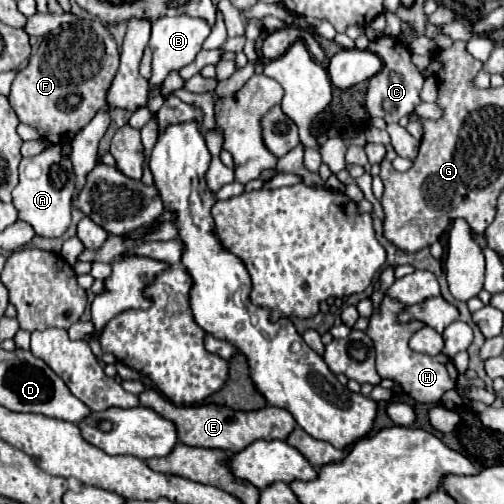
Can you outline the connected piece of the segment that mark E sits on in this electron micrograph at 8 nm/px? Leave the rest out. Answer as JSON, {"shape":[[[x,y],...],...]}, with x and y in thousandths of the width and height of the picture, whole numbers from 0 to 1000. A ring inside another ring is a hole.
{"shape":[[[288,774],[276,782],[280,806],[315,817],[323,829],[339,833],[355,849],[355,873],[371,885],[399,885],[399,889],[435,889],[458,901],[486,893],[506,873],[569,873],[569,865],[585,853],[589,837],[565,810],[530,806],[506,817],[474,817],[450,806],[431,802],[403,802],[403,806],[351,806],[335,798],[312,774]]]}

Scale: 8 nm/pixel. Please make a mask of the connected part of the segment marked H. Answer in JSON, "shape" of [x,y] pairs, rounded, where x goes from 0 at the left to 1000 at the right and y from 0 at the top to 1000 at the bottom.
{"shape":[[[760,583],[760,595],[752,603],[752,611],[736,623],[732,631],[732,651],[728,651],[728,667],[740,675],[744,683],[744,698],[748,698],[748,738],[756,750],[772,750],[784,754],[800,766],[800,774],[823,790],[827,798],[851,798],[851,802],[871,802],[875,786],[887,774],[907,770],[907,730],[899,726],[891,706],[839,706],[835,698],[819,698],[812,690],[812,675],[815,667],[839,647],[839,639],[831,635],[815,635],[815,639],[792,639],[788,627],[792,619],[804,615],[804,603],[796,603],[792,595]]]}

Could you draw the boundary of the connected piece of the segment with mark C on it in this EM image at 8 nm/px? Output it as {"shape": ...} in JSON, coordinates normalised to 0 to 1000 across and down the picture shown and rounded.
{"shape":[[[760,71],[760,75],[740,79],[732,87],[732,99],[756,115],[760,131],[732,159],[728,190],[724,190],[724,214],[728,214],[732,230],[752,230],[768,246],[792,242],[804,226],[812,226],[835,202],[831,198],[831,179],[839,171],[839,151],[831,147],[831,139],[815,123],[815,99],[812,99],[812,91],[800,79]]]}

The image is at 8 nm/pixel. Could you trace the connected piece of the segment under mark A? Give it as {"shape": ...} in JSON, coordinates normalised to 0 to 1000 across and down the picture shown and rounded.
{"shape":[[[101,290],[77,310],[46,313],[38,325],[38,365],[26,377],[26,405],[38,413],[38,437],[65,448],[73,468],[117,472],[141,448],[141,393],[149,385],[149,345],[141,317],[117,310],[121,290]]]}

